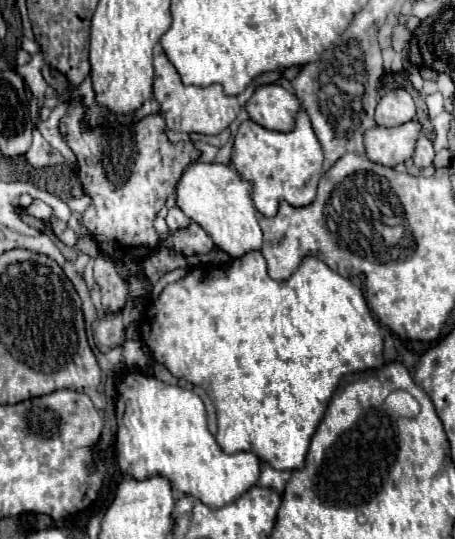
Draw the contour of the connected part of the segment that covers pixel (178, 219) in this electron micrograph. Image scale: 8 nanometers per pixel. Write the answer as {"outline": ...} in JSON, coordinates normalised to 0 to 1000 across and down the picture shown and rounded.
{"outline":[[[378,384],[378,388],[369,388],[365,414],[369,414],[369,421],[374,421],[378,429],[387,429],[387,425],[396,425],[396,421],[409,421],[409,417],[418,414],[418,406],[400,395],[396,384]]]}

